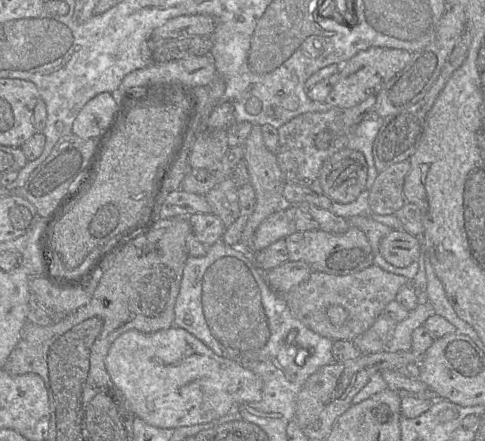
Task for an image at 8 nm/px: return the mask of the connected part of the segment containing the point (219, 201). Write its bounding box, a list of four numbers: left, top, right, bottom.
[204,178,239,229]

